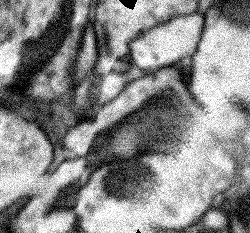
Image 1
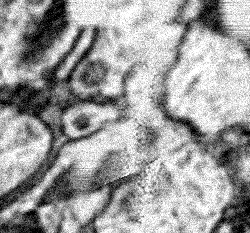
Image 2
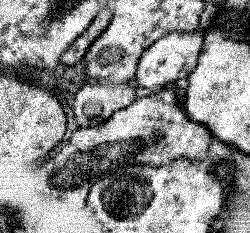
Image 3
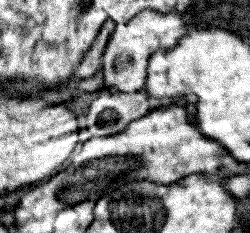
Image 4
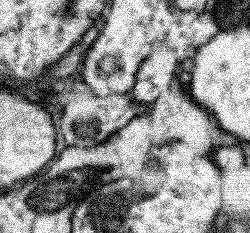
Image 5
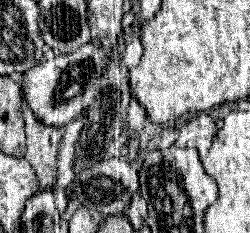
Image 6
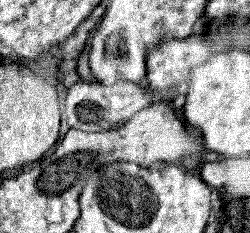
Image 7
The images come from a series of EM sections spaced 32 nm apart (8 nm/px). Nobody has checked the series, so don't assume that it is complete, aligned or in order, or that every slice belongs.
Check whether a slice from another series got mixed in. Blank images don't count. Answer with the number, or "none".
6

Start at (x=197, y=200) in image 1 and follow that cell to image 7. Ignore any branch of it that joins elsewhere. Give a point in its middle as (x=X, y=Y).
(x=160, y=223)

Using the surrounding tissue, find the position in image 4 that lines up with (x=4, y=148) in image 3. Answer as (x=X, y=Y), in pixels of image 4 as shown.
(x=21, y=164)

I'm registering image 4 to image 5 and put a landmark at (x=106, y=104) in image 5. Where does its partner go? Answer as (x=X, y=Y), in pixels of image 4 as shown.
(x=126, y=98)

